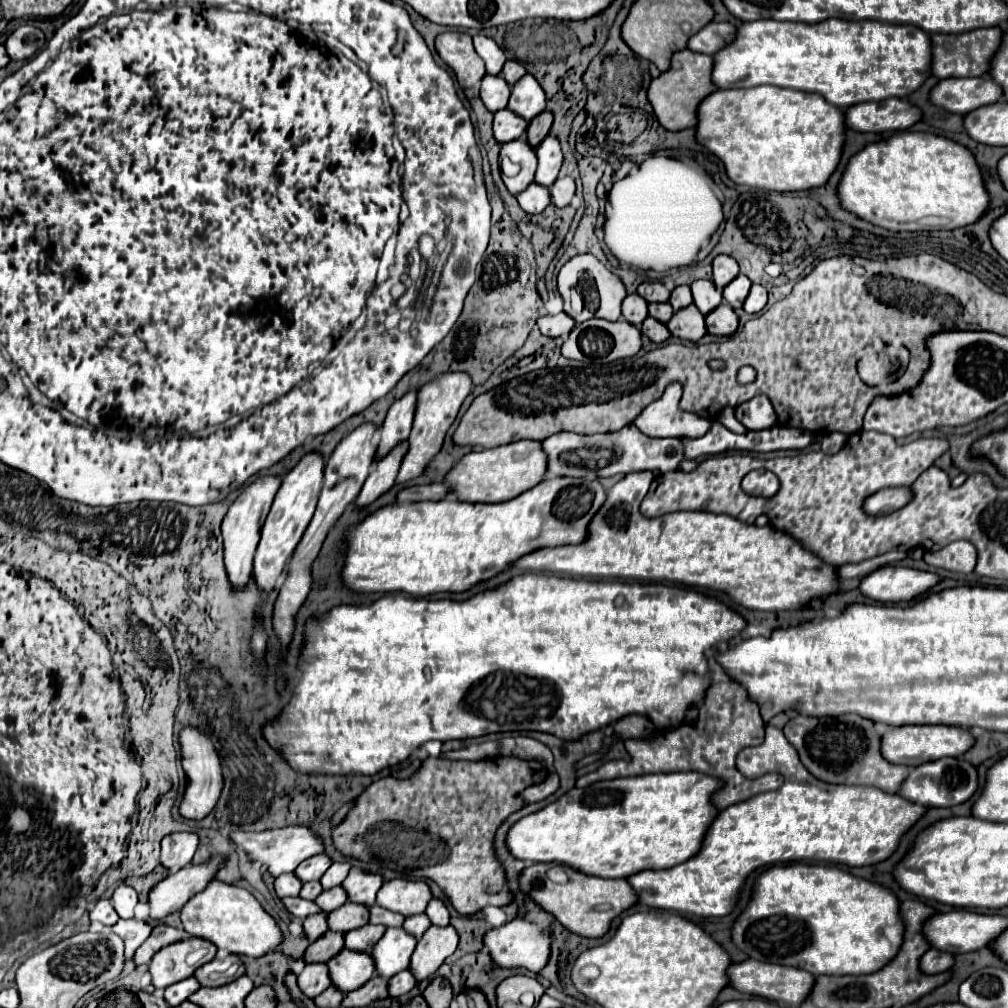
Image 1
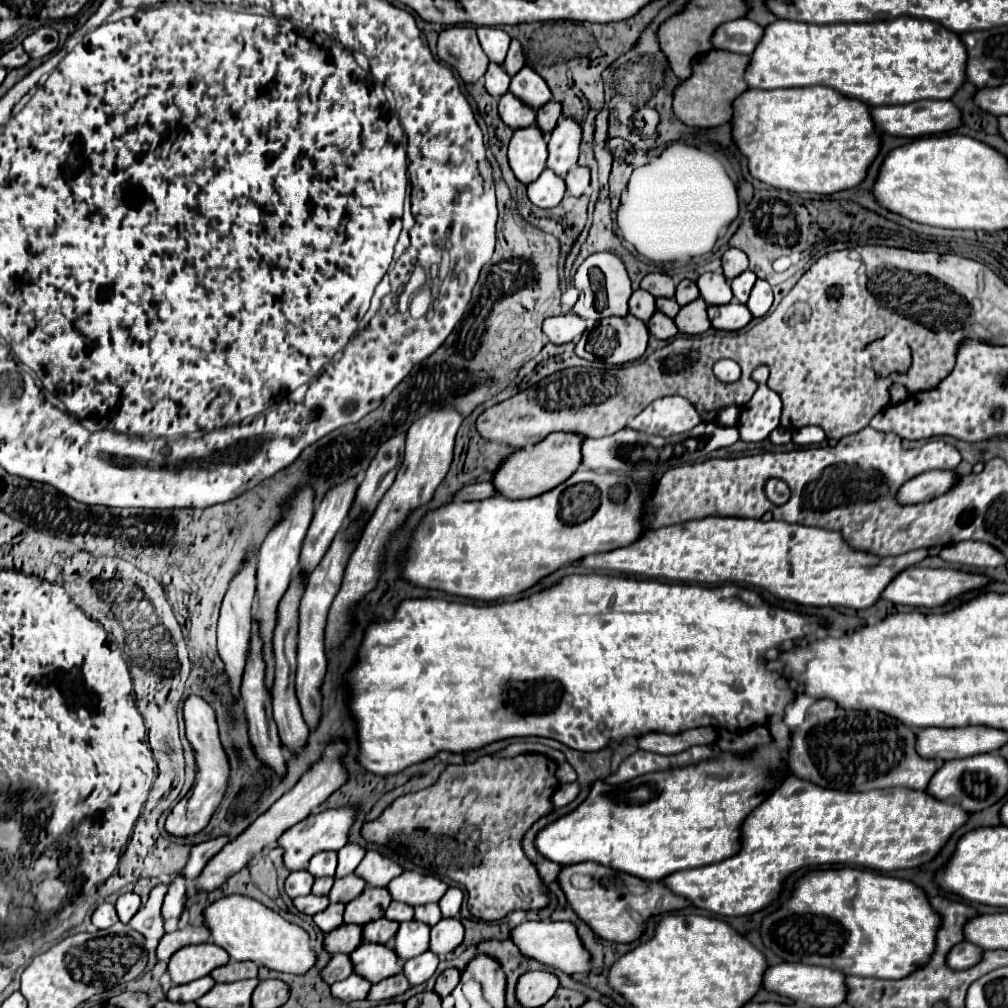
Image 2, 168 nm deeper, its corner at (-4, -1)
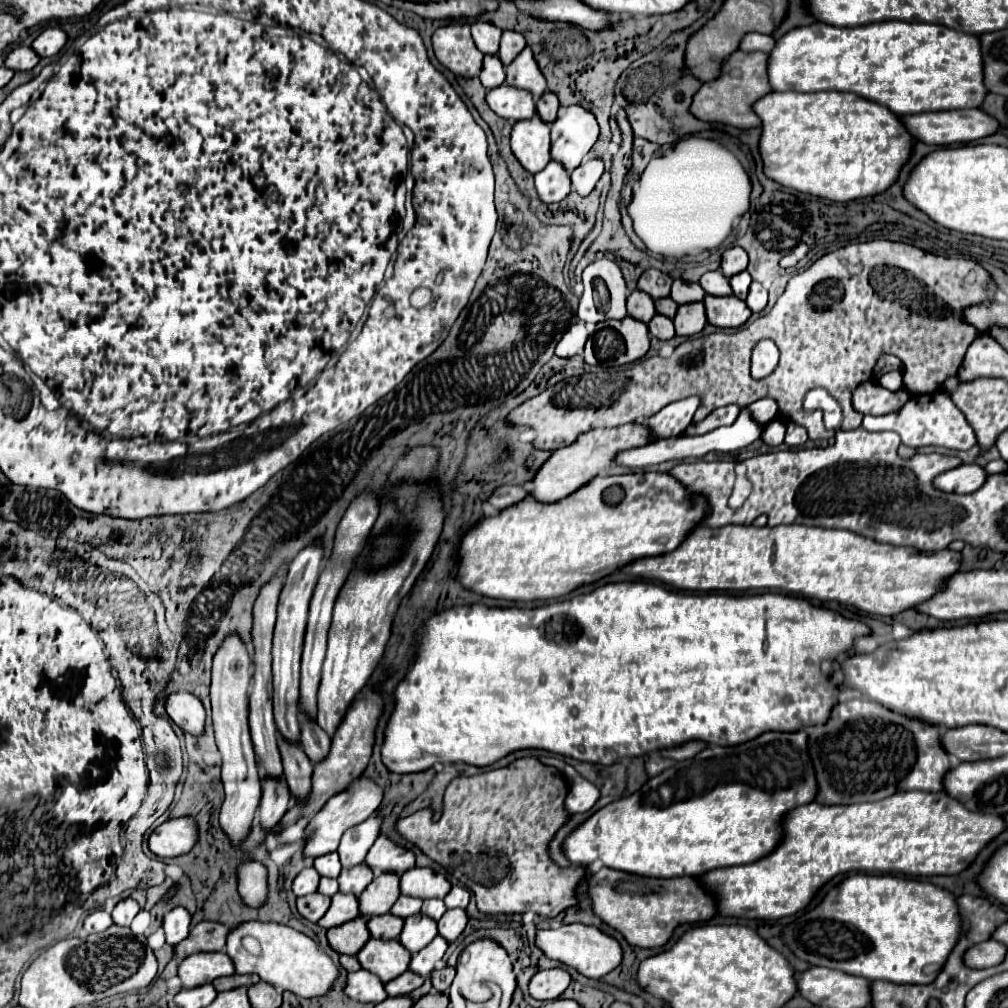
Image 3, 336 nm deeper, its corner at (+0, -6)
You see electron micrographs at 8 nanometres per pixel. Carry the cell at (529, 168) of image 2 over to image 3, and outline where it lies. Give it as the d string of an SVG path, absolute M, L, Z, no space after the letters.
M539 116L513 126L511 150L527 172L537 174L549 164L549 148L549 124L541 122Z

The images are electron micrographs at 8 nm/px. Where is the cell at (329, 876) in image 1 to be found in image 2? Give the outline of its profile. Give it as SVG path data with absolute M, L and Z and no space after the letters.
M347 843L343 849L339 849L339 865L335 877L345 877L353 873L363 857L365 857L365 847L357 843Z

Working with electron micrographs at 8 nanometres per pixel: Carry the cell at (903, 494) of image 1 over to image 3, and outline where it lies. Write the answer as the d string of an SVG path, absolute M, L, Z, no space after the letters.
M961 464L949 472L939 474L933 480L933 488L955 492L955 494L971 494L975 492L987 478L987 472L977 464Z

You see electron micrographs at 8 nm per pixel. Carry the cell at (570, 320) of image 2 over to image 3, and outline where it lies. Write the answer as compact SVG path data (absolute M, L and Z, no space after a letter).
M575 322L575 324L563 334L563 338L557 342L555 354L561 356L561 358L571 358L571 356L575 356L577 352L583 350L587 338L589 338L589 334L587 334L585 326L583 326L581 322Z

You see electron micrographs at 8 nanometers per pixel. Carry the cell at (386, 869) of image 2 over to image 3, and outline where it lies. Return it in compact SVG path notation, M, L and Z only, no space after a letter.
M379 836L371 850L367 852L365 864L373 872L393 872L393 874L403 874L415 866L415 856L413 852L389 842L385 836Z

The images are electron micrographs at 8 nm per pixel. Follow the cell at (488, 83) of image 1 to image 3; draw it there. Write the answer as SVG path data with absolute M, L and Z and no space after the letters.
M485 56L483 70L481 70L481 84L485 90L493 90L505 82L505 66L497 56Z

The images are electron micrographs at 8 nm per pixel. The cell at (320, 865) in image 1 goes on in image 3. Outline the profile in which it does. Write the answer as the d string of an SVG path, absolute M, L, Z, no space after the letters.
M337 852L325 854L325 856L321 856L321 858L315 858L315 870L317 870L321 876L337 878L339 872L341 872L341 862L339 862Z

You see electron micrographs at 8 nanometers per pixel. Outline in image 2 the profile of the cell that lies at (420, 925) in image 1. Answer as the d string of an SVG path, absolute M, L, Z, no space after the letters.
M427 903L427 905L419 905L419 907L415 907L415 919L417 921L423 921L423 923L427 923L427 925L437 925L439 921L441 921L441 909L439 909L439 905L437 903Z

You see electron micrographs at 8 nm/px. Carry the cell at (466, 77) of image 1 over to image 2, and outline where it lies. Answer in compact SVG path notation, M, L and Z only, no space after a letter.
M449 27L439 33L437 55L449 67L457 69L465 83L479 81L485 75L489 59L485 57L473 27Z

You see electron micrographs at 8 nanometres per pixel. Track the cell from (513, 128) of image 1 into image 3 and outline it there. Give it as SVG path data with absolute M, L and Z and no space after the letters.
M507 84L497 86L497 90L489 90L487 104L497 116L509 122L529 120L535 116L535 102L531 94L527 90L517 90Z

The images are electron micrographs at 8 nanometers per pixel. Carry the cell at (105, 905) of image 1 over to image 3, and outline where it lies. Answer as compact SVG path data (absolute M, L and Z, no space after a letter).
M95 910L93 914L89 914L89 916L85 918L83 928L87 930L87 934L93 934L93 932L103 932L103 930L107 930L111 924L113 924L111 914L107 914L105 910Z

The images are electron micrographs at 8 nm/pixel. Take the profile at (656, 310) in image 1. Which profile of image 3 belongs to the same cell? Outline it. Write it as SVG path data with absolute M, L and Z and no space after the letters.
M659 298L659 300L655 300L655 308L657 308L659 314L663 314L667 318L675 318L677 304L671 298Z

